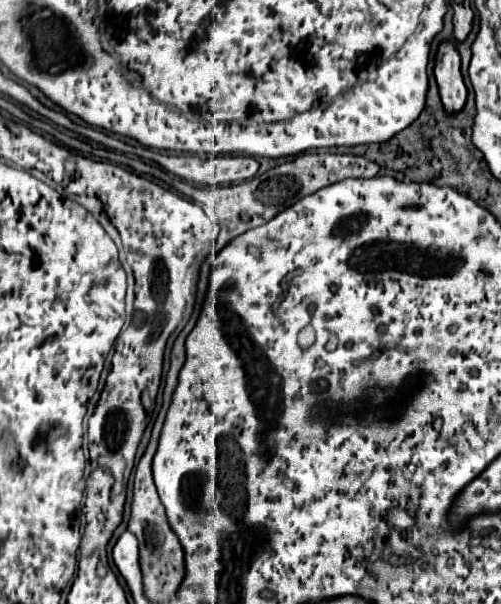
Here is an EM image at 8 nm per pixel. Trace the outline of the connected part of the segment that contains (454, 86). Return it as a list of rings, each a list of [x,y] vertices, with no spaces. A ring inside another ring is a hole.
[[[452,42],[440,44],[434,74],[440,88],[444,110],[448,114],[458,114],[466,106],[468,92],[460,74],[460,56]]]

